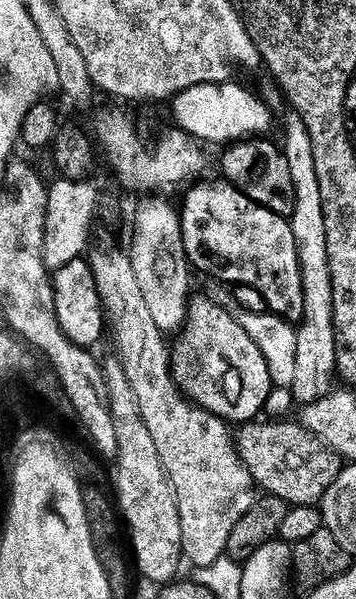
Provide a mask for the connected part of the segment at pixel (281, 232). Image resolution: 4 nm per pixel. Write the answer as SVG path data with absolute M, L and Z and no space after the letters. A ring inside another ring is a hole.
M226 180L207 181L192 185L182 195L181 225L188 262L198 273L200 270L219 282L231 282L232 287L246 284L257 288L261 296L275 294L275 298L279 298L279 290L287 290L287 278L291 278L291 250L297 250L290 221L257 205L248 194Z

